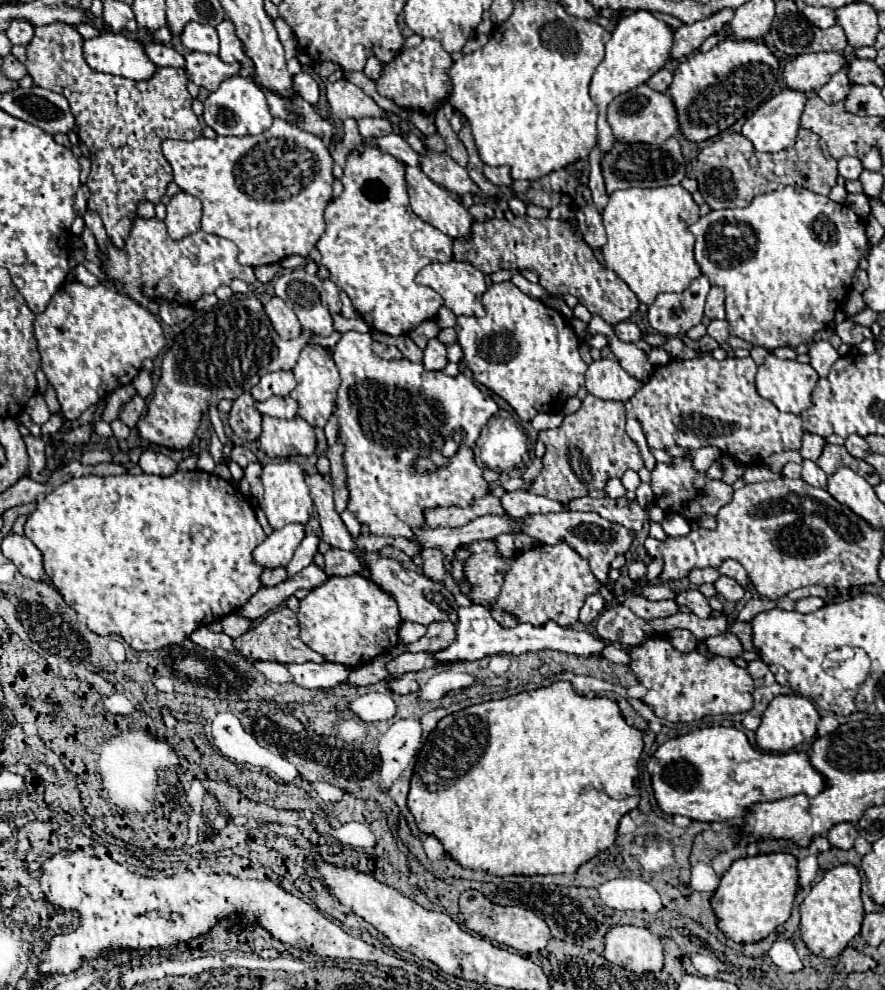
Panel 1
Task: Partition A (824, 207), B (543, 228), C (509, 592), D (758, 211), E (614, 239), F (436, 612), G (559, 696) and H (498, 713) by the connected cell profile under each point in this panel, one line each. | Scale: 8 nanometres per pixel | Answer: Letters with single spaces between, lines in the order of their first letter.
A D
B
C
E
F
G H

